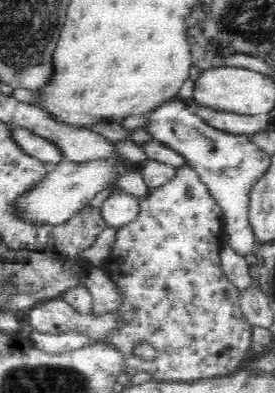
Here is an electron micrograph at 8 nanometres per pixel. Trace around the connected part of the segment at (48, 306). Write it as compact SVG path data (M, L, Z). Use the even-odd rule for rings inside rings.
M62 297L33 305L27 311L27 322L42 335L79 333L90 339L99 339L109 328L115 326L115 315L85 314L67 303Z

